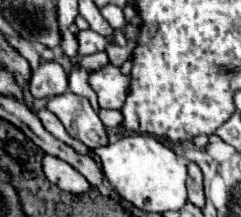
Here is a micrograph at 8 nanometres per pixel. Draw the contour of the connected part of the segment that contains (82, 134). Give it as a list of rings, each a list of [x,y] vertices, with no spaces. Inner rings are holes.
[[[67,90],[65,94],[51,98],[47,110],[51,110],[63,122],[71,136],[79,138],[89,148],[107,144],[107,128],[103,126],[101,118],[91,108],[87,98]]]

